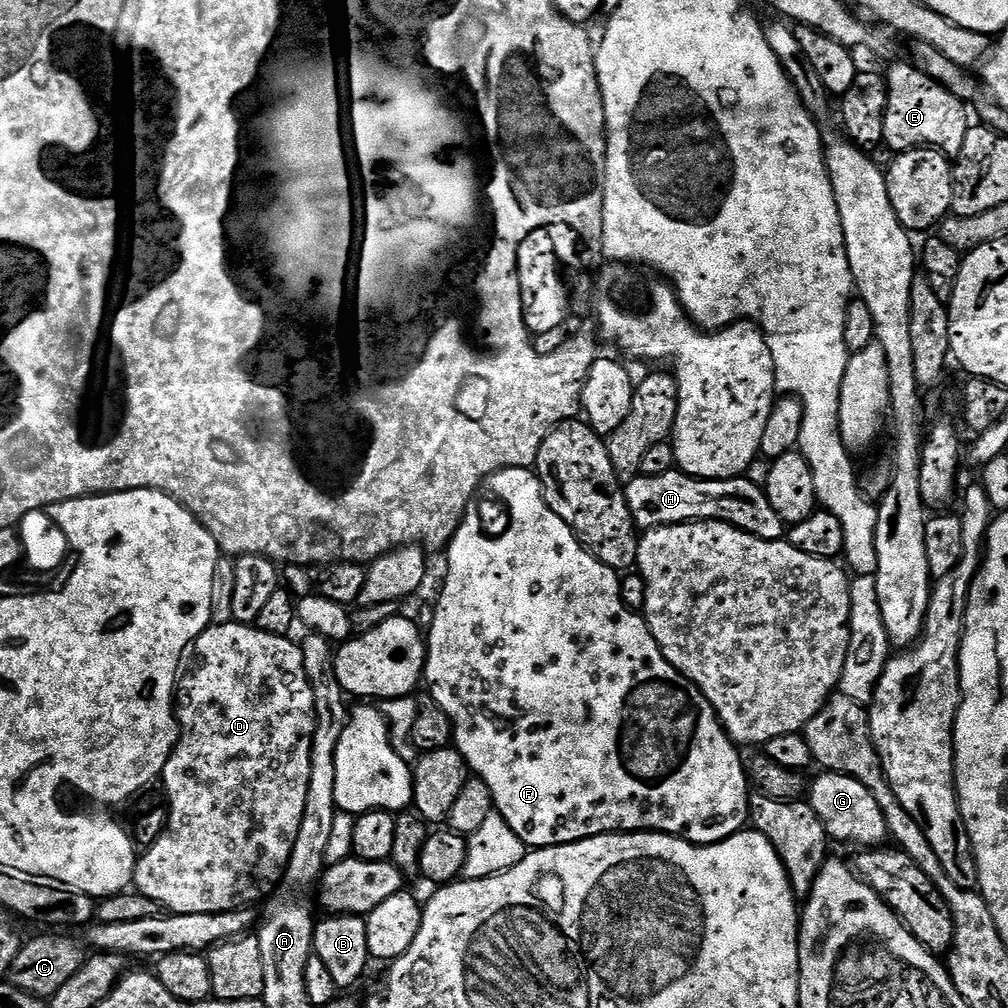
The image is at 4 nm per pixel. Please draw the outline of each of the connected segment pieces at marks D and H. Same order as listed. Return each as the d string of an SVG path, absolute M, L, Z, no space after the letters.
M227 622L228 624L213 623L202 633L196 641L193 642L191 648L188 649L182 665L183 671L178 676L178 687L176 690L176 719L182 729L180 733L180 741L176 743L176 748L172 751L172 757L166 762L164 767L164 775L162 777L162 788L166 793L168 801L168 825L165 826L164 832L154 843L147 845L139 853L136 861L136 879L134 881L135 891L141 892L146 898L154 898L154 902L158 902L161 909L167 910L172 914L218 914L219 912L234 912L238 908L248 908L259 902L263 896L268 896L275 890L284 879L284 872L288 868L290 862L290 854L294 850L294 838L298 838L298 830L302 826L302 810L306 810L306 794L310 790L310 758L312 757L312 739L314 738L314 730L316 729L316 707L314 706L314 690L310 686L310 682L306 678L306 666L302 662L302 650L297 641L292 641L288 636L275 636L274 634L266 634L261 628L250 624L237 624L235 622Z
M673 470L657 476L634 476L627 481L624 497L630 506L637 529L647 530L667 524L687 524L689 520L724 520L743 532L763 540L783 540L786 525L770 506L770 498L759 483L749 478L731 480L699 480L684 472Z

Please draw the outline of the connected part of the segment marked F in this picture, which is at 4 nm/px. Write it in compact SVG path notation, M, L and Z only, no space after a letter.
M503 468L502 471L495 472L490 477L490 484L496 487L501 502L508 507L508 516L512 521L509 522L508 529L501 536L487 536L484 533L484 524L480 521L479 514L476 513L476 510L470 510L464 515L464 519L460 522L460 528L452 536L452 541L446 546L448 573L444 576L444 589L440 592L440 601L437 602L436 613L432 616L432 629L426 632L426 659L423 679L426 684L428 680L427 691L434 698L434 702L438 702L438 706L442 706L442 710L446 710L446 714L452 723L454 747L467 762L471 775L477 780L486 782L486 786L490 786L495 811L506 822L506 826L510 826L510 830L514 830L514 834L518 834L518 838L524 843L525 849L528 850L553 848L559 844L573 844L591 836L606 836L613 832L662 832L665 836L678 836L689 840L691 844L717 844L726 838L730 838L735 832L741 831L750 820L750 776L746 771L745 761L744 764L740 761L741 749L728 737L715 708L700 693L698 686L694 686L694 682L690 682L685 678L677 668L670 666L670 662L662 654L654 634L648 629L648 623L645 622L643 615L639 611L625 606L620 593L621 577L618 575L617 569L606 566L598 557L588 551L580 543L576 533L569 529L568 523L562 518L558 518L558 514L554 514L554 510L550 510L550 506L544 501L544 487L540 485L540 478L535 471L527 468Z

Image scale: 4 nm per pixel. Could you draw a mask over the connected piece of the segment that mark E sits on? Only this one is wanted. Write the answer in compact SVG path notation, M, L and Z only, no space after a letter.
M896 64L886 72L888 105L884 144L896 154L911 148L938 148L945 156L955 158L960 155L970 127L965 101L941 86L923 67L912 64Z

